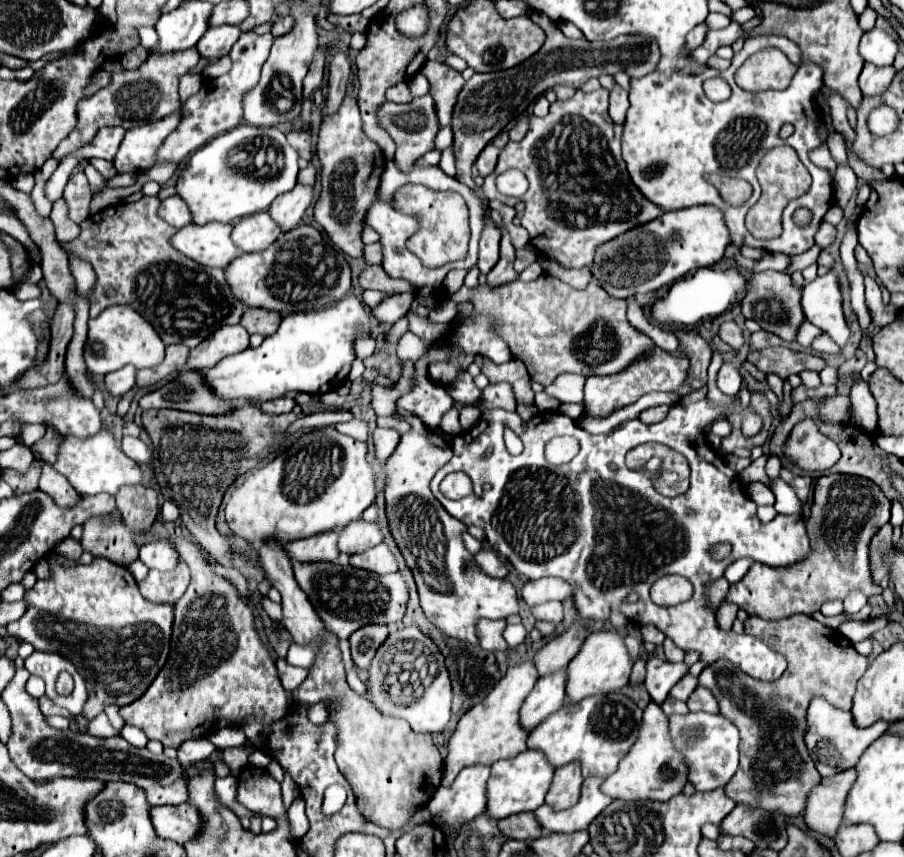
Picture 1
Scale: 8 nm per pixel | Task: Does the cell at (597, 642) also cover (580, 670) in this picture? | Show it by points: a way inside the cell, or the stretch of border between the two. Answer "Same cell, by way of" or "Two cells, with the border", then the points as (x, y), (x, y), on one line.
Same cell, by way of (587, 656)

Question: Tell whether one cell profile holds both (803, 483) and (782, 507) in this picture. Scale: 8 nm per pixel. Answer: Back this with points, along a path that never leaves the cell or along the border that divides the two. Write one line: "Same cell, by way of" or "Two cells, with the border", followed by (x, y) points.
Two cells, with the border (778, 477), (785, 480), (789, 486), (792, 486), (801, 502), (804, 503)

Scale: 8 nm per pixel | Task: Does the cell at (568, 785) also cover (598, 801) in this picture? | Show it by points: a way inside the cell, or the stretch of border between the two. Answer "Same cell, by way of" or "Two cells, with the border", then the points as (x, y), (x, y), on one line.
Two cells, with the border (545, 803), (559, 810), (574, 806), (579, 801), (584, 777)

